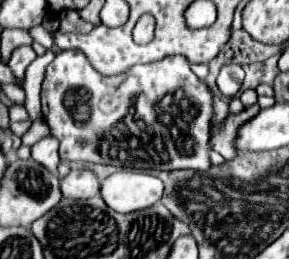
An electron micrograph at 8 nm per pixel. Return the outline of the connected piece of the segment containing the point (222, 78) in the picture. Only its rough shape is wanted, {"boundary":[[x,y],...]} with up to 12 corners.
{"boundary":[[224,65],[216,85],[232,99],[244,81],[240,65]]}

